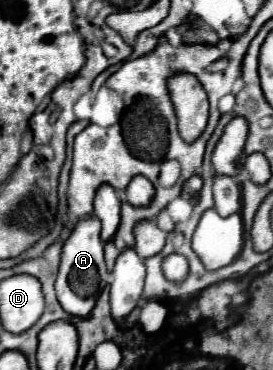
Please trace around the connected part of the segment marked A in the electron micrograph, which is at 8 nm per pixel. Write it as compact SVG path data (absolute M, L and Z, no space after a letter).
M90 217L76 225L76 229L72 231L62 249L62 263L56 277L56 297L62 309L72 317L88 319L98 301L104 273L106 265L104 265L104 245L100 241L100 221L96 217Z

